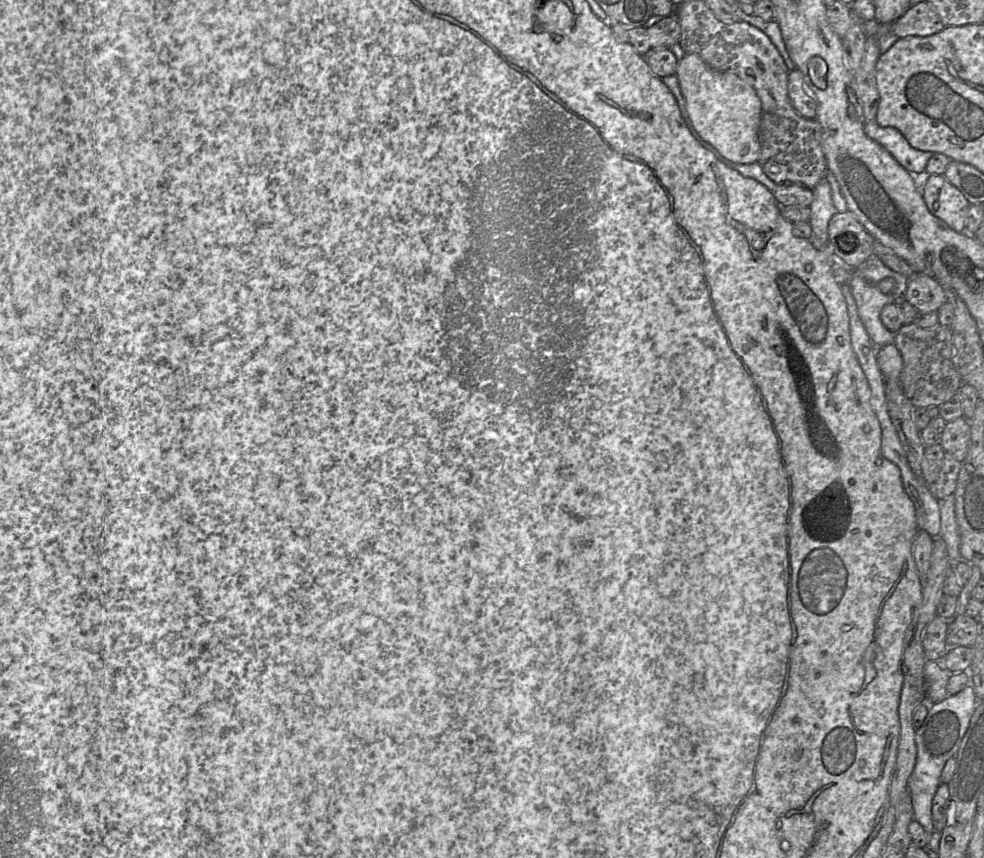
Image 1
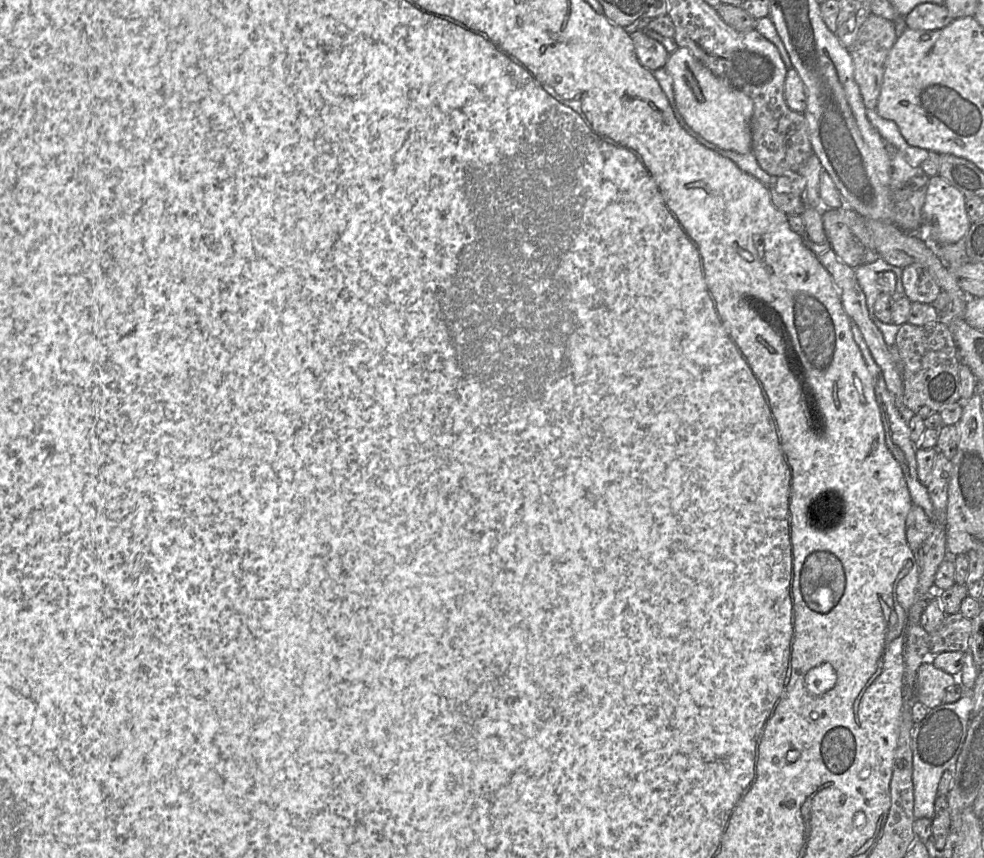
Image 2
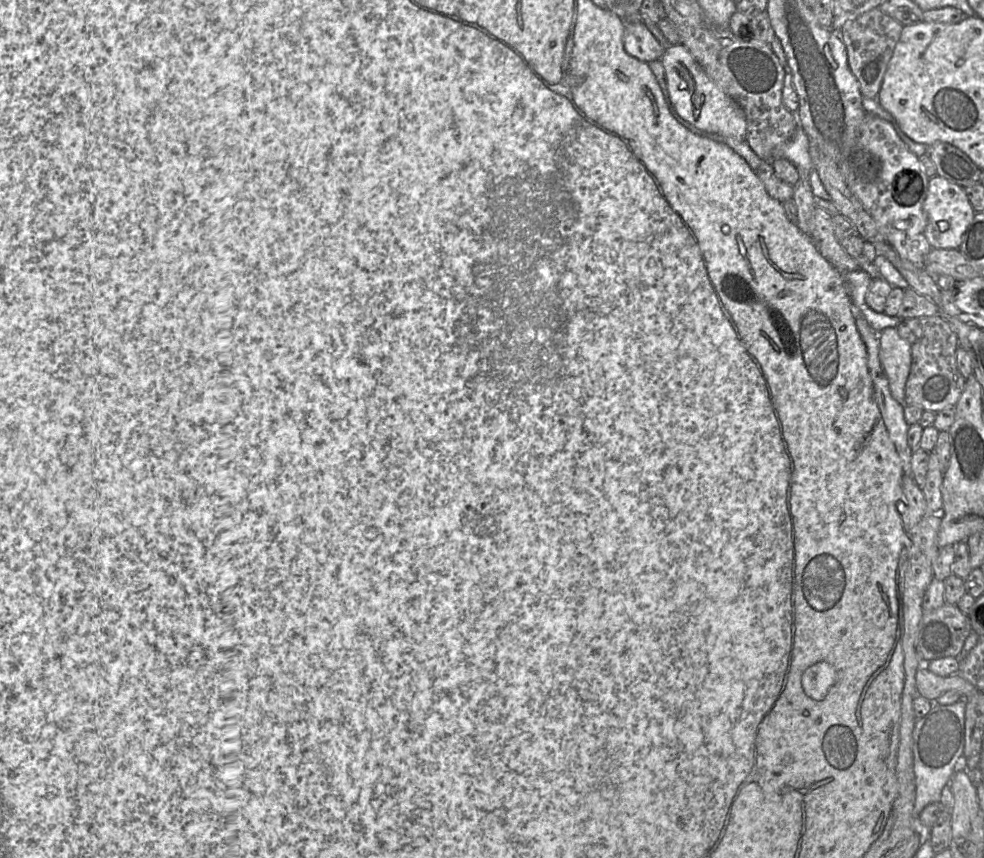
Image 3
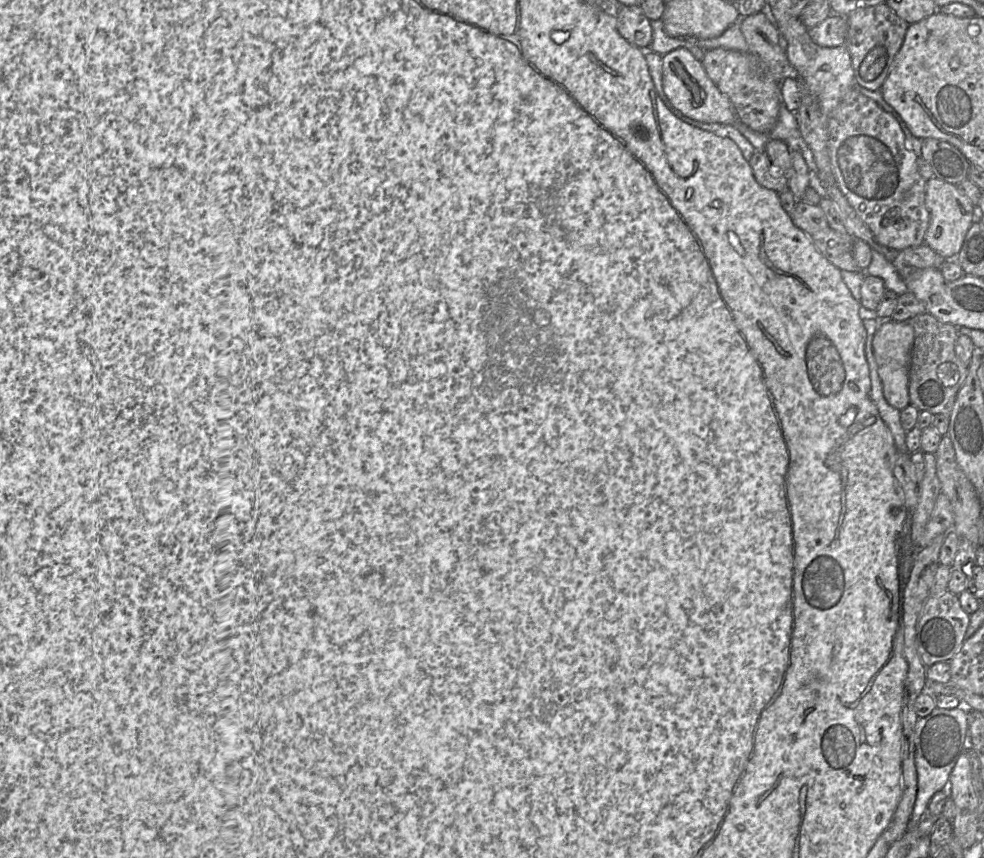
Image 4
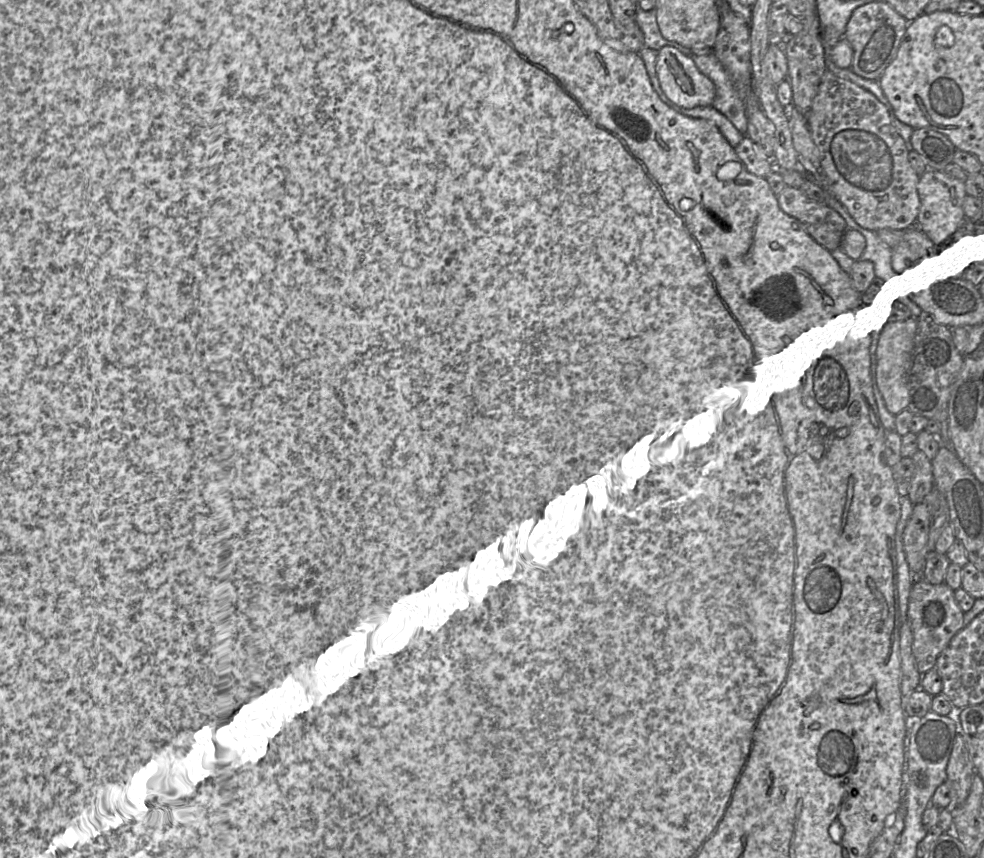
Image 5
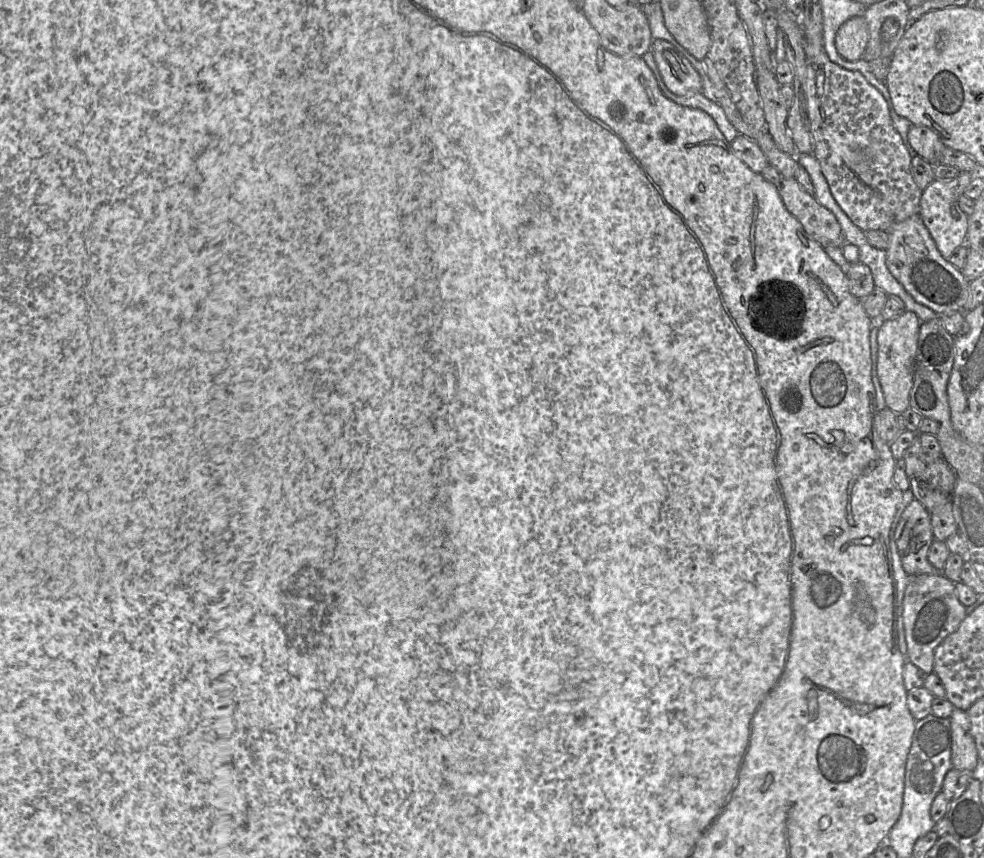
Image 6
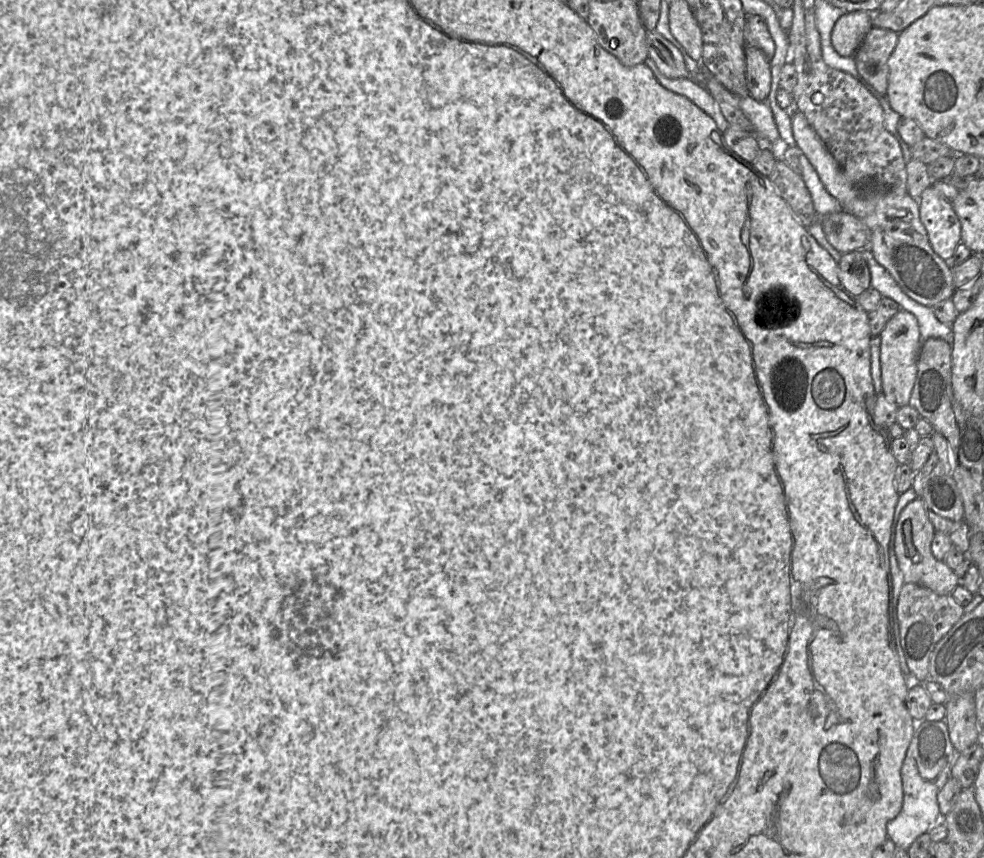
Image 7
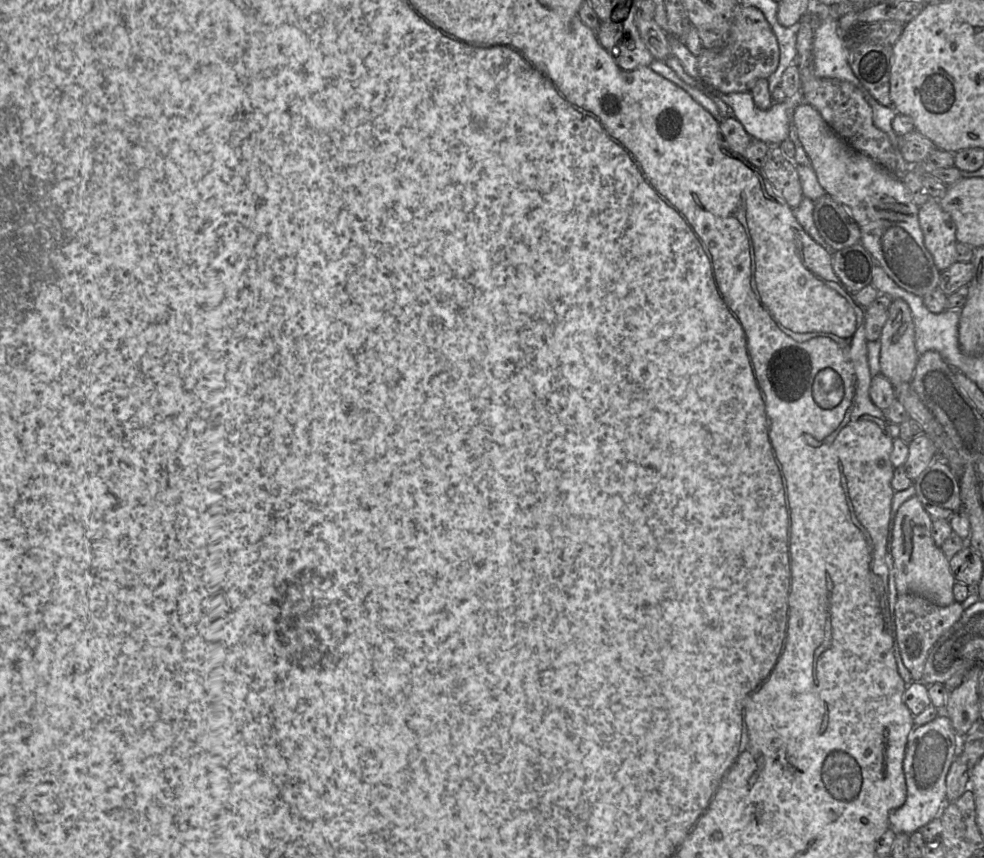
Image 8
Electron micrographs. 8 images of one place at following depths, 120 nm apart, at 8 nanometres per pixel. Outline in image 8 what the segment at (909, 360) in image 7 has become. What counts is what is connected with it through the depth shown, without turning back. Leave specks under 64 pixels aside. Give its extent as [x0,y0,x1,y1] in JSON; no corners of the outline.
[879,299,919,387]

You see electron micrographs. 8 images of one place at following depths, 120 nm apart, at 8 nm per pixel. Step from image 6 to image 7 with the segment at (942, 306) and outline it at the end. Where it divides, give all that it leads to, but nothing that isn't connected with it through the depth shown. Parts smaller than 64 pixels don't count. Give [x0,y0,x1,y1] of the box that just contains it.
[790,108,956,307]

